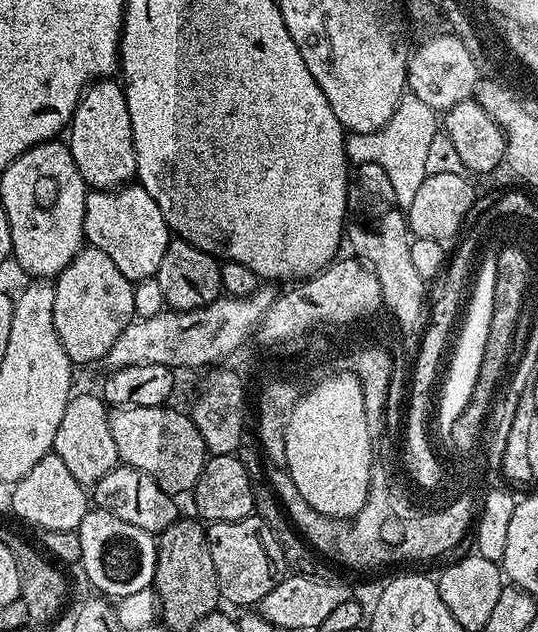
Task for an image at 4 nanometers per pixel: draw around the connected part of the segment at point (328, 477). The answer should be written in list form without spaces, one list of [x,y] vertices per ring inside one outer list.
[[[336,372],[324,377],[320,386],[307,390],[302,395],[287,418],[284,432],[287,471],[291,474],[297,492],[301,492],[319,513],[330,518],[353,518],[367,499],[371,483],[371,459],[373,435],[367,425],[363,385],[357,376],[350,372]]]

